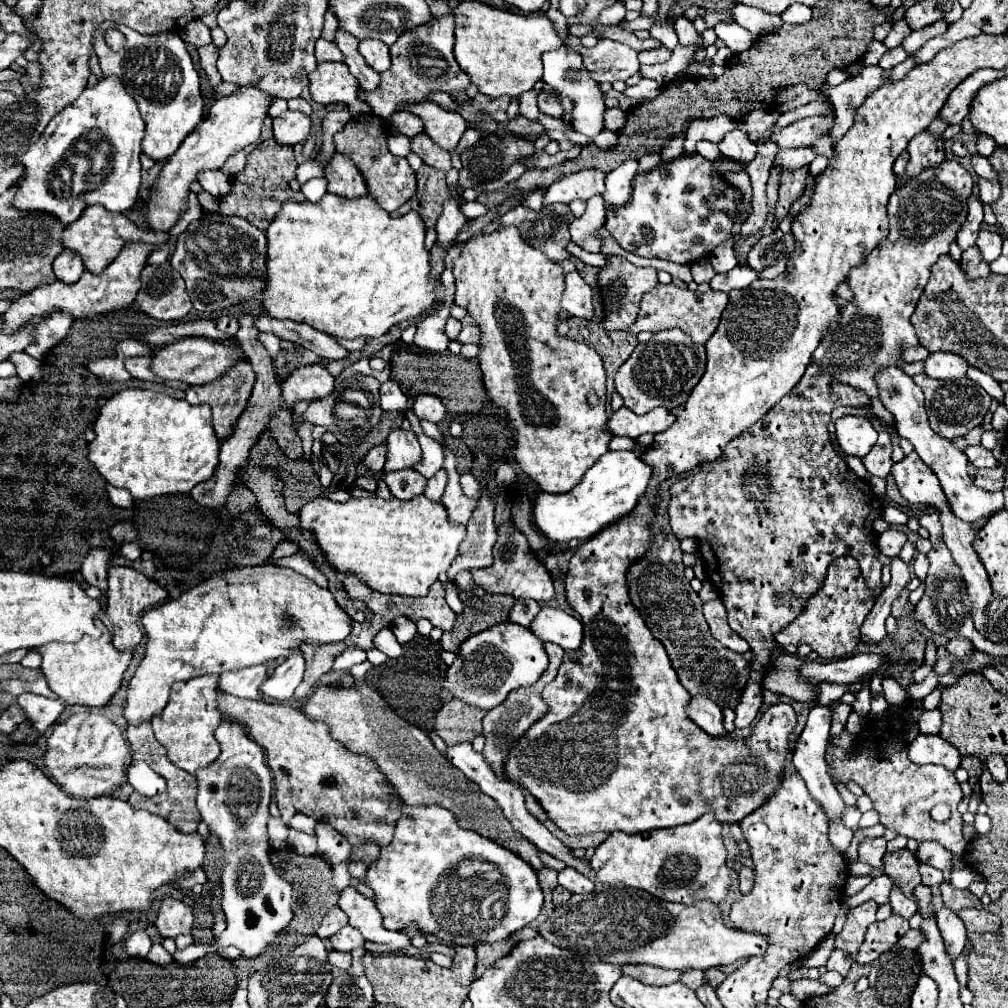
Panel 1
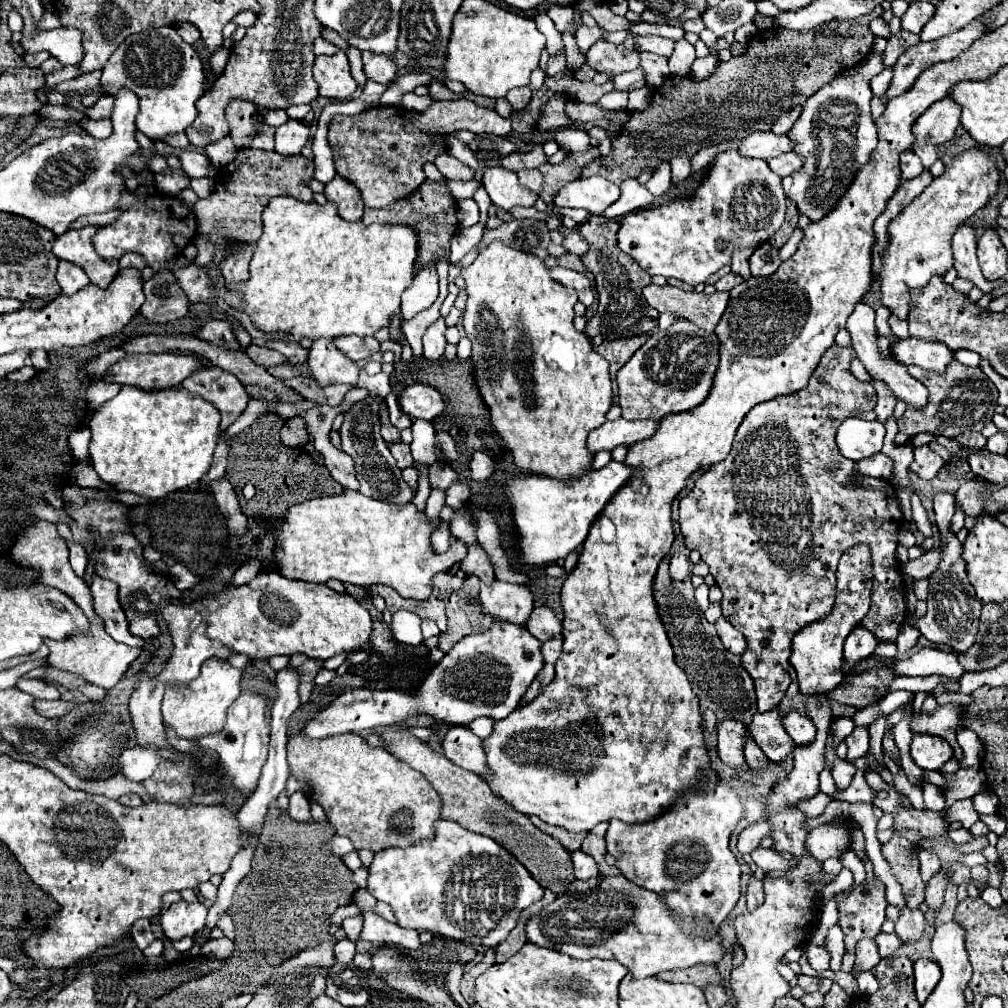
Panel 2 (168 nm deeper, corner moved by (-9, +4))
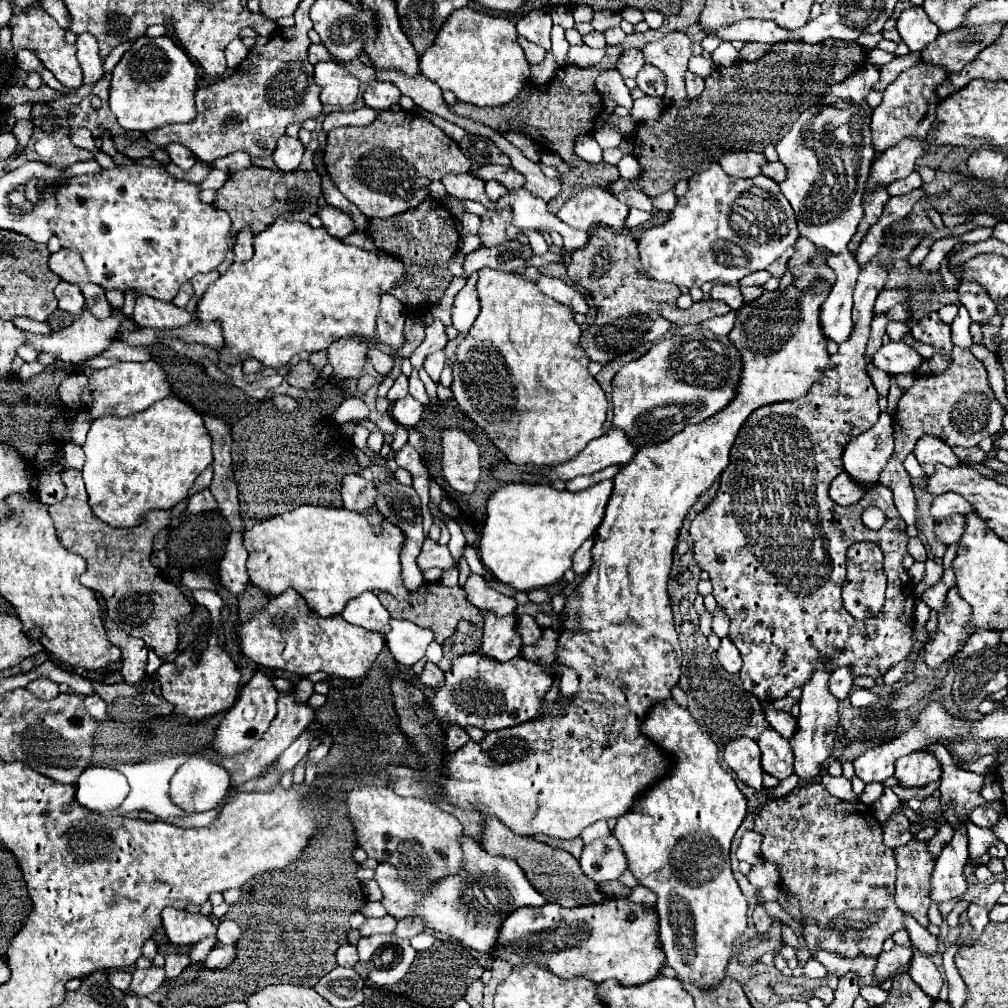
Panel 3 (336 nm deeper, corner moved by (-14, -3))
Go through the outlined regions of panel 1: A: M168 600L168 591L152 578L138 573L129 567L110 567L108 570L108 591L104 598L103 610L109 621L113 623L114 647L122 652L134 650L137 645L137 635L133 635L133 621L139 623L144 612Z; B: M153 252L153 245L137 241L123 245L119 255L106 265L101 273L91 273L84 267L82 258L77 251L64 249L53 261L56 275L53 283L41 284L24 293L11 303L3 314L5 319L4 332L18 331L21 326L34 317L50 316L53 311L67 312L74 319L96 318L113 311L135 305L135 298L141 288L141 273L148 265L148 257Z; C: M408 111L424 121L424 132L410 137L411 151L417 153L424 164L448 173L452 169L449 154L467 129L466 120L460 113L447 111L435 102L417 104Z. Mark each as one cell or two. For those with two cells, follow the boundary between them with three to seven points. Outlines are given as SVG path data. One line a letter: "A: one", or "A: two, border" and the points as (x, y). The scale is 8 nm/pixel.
A: one
B: two, border (86, 270), (76, 281), (70, 283), (56, 278)
C: two, border (423, 132), (436, 142), (449, 152)

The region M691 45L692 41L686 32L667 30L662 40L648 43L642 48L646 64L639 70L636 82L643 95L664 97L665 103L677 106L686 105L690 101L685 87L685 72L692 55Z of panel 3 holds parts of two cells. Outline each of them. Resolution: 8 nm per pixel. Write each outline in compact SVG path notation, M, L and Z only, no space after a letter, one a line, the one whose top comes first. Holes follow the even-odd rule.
M669 31L662 40L646 44L642 48L645 63L652 64L663 71L667 78L664 101L677 106L686 105L685 72L692 55L692 41L684 31Z
M646 63L638 73L637 87L642 90L643 95L664 97L667 89L667 78L663 71L659 71L659 68Z

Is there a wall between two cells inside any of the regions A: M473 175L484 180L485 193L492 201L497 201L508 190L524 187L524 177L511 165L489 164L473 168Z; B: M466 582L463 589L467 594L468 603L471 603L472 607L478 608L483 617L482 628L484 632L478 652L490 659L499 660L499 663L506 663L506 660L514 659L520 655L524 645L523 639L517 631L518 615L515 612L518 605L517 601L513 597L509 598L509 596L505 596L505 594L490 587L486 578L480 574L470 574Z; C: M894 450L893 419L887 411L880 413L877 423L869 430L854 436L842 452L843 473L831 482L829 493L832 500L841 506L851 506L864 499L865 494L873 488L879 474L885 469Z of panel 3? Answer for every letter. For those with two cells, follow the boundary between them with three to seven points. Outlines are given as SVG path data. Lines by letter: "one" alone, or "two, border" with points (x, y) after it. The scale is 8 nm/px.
A: two, border (484, 181), (496, 179), (508, 189)
B: two, border (514, 611), (502, 616), (496, 615), (490, 610), (483, 610), (481, 612)
C: two, border (843, 471), (861, 485), (873, 484)

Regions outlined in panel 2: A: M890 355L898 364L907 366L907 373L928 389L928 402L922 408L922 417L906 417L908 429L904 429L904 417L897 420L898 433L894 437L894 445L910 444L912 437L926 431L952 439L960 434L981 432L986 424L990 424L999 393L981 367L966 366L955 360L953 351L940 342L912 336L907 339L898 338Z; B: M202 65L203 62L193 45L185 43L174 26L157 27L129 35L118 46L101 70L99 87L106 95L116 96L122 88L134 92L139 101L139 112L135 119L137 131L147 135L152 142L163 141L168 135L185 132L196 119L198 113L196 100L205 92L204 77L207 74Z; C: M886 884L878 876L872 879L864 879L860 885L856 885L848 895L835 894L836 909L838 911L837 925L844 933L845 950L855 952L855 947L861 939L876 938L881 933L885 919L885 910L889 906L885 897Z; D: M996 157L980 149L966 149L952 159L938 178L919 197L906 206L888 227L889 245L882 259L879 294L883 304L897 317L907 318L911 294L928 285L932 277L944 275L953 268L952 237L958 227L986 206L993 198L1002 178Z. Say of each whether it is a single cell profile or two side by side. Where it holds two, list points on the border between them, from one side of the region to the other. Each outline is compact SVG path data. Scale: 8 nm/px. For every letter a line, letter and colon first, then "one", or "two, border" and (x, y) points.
A: two, border (954, 360), (942, 372), (916, 365), (907, 366)
B: one
C: one
D: one

